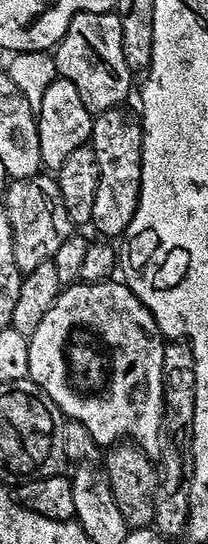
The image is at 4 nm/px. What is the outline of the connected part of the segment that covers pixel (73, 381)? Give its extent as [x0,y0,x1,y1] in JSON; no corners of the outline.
[28,281,165,449]

